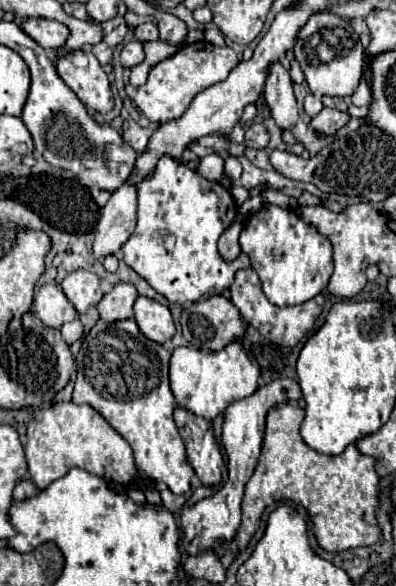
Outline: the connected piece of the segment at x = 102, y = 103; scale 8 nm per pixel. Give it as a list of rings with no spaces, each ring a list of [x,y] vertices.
[[[69,52],[69,56],[57,58],[57,74],[77,94],[77,98],[99,114],[113,110],[113,92],[105,70],[93,52]]]

